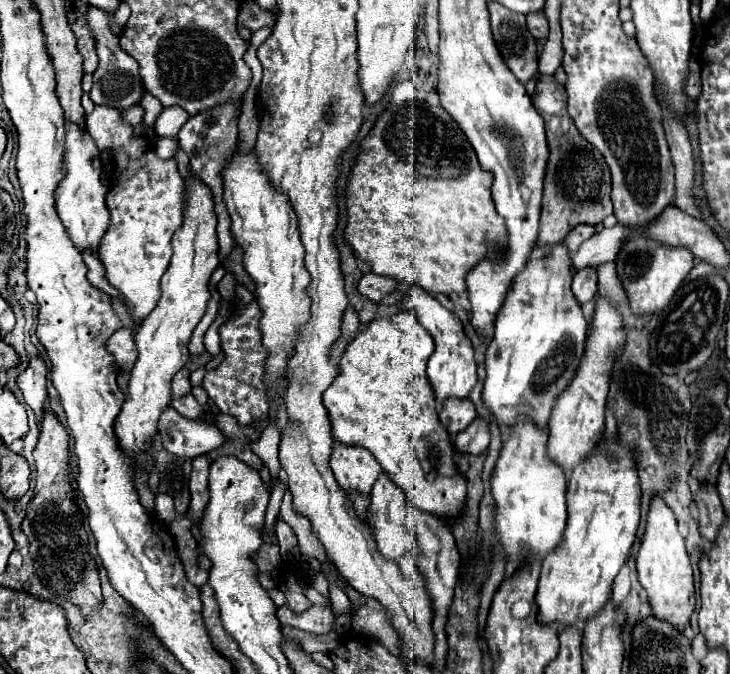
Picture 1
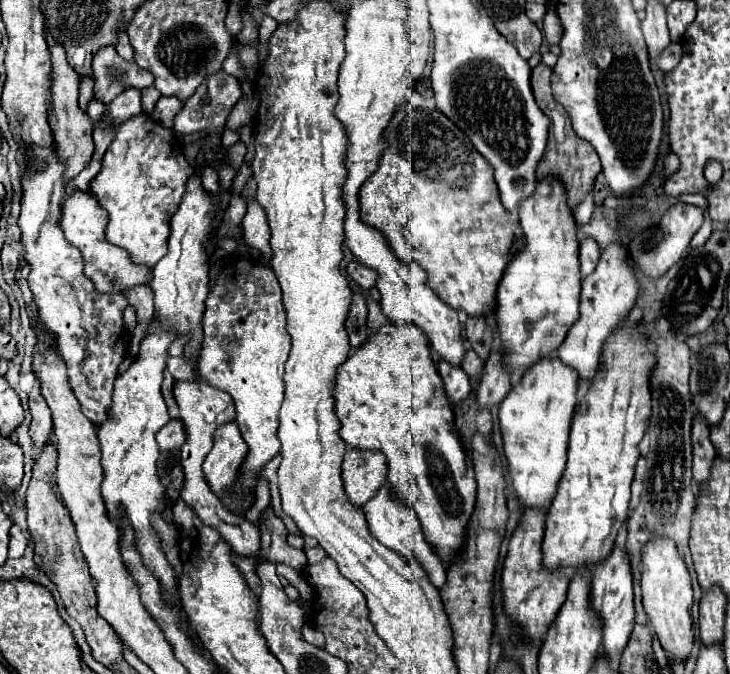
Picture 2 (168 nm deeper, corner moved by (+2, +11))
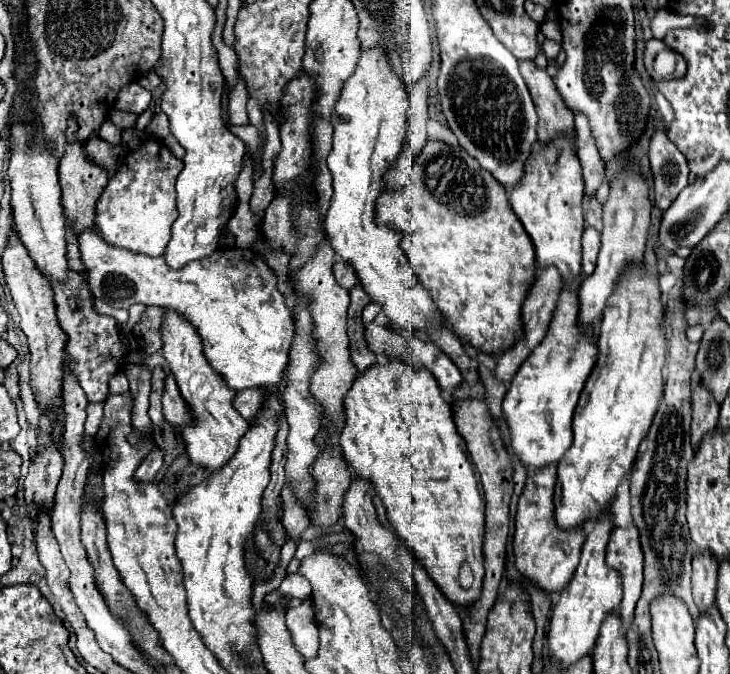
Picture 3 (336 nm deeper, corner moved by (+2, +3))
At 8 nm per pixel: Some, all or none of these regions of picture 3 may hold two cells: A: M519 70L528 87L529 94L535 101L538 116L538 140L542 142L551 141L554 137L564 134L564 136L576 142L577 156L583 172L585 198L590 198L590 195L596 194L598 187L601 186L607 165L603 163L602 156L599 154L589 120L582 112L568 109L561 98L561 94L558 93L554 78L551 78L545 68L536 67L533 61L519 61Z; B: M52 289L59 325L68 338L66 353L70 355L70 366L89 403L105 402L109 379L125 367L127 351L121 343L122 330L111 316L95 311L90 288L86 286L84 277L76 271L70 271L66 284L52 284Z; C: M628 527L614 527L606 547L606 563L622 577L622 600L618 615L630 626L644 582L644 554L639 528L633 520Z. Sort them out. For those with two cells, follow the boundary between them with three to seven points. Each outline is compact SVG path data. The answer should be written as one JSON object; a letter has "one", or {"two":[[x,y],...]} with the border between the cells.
{"A":{"two":[[572,111],[574,126],[575,140]]},"B":"one","C":"one"}

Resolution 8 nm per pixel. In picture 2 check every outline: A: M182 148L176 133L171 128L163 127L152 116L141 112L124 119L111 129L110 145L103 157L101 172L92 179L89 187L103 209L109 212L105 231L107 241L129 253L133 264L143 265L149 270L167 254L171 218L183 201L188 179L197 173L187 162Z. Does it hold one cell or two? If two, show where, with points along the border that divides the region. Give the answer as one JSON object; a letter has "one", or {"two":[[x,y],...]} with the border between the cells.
{"A":"one"}

